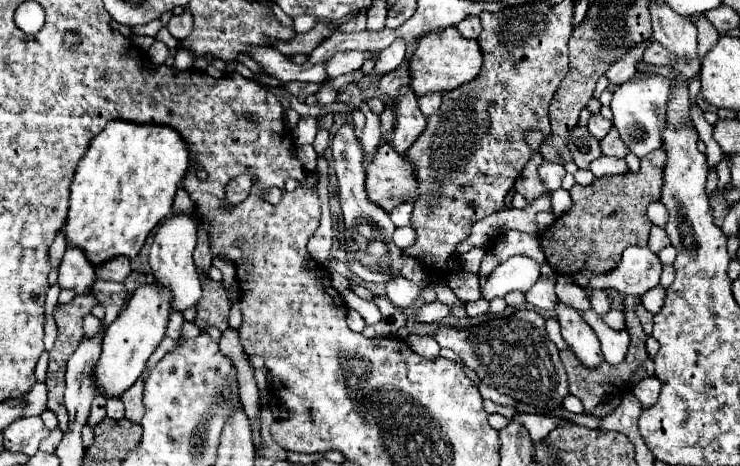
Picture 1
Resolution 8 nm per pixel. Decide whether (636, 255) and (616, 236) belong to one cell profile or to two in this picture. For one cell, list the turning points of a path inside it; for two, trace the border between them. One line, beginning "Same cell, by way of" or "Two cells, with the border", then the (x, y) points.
Two cells, with the border (573, 275), (580, 271), (590, 271), (591, 273), (612, 272), (615, 268), (617, 268), (619, 262), (621, 262), (623, 252), (629, 246), (648, 245)

